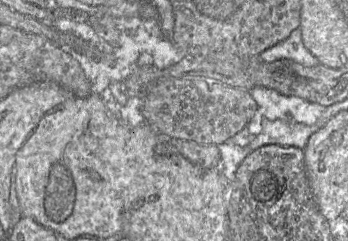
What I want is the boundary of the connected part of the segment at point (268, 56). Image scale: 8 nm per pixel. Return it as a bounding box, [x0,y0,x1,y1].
[258,28,320,67]

